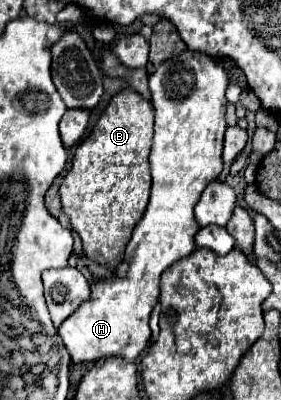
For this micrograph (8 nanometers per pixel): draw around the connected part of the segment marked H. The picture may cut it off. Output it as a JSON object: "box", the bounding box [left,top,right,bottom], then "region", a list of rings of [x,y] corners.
{"box":[59,52,229,364],"region":[[[181,52],[177,58],[161,62],[159,68],[149,76],[149,90],[153,94],[155,108],[155,136],[153,148],[149,156],[151,164],[151,198],[143,218],[137,222],[133,236],[127,244],[125,258],[115,270],[115,276],[109,280],[93,278],[91,284],[91,302],[83,304],[69,320],[59,326],[59,336],[65,342],[65,348],[71,354],[73,364],[95,362],[105,356],[117,356],[121,360],[135,360],[139,352],[147,346],[151,338],[149,330],[149,314],[159,298],[159,280],[167,266],[177,262],[179,258],[189,256],[195,250],[195,234],[199,226],[193,218],[193,208],[205,190],[205,186],[219,178],[223,170],[221,150],[223,150],[223,132],[225,124],[225,90],[229,86],[229,76],[221,66],[221,60],[207,56],[203,52]]]}

